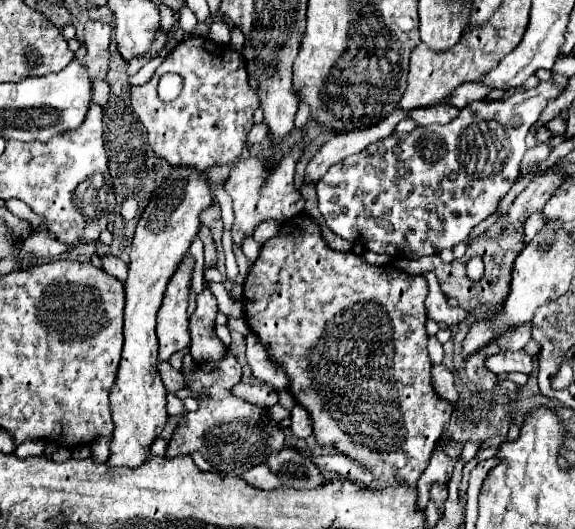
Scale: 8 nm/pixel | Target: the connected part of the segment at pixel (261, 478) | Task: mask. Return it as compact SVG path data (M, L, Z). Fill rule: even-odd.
M258 464L258 466L250 468L248 472L244 472L242 478L246 482L250 482L252 486L264 488L264 490L272 490L272 488L280 488L282 486L282 482L268 470L268 466L262 466L262 464Z

